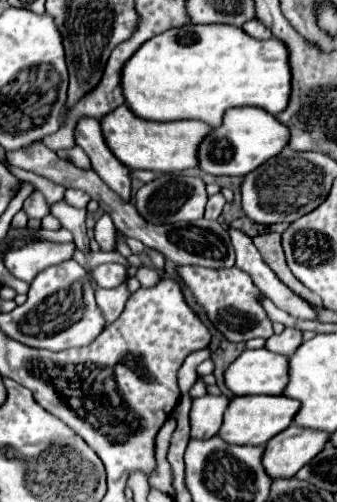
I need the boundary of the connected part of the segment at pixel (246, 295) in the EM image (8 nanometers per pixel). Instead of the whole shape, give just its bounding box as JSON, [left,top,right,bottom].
[177,266,273,342]

